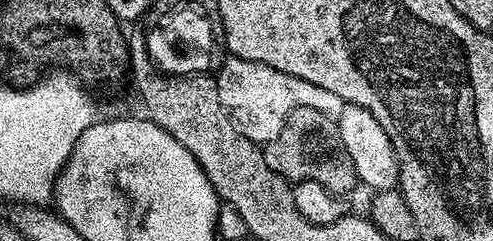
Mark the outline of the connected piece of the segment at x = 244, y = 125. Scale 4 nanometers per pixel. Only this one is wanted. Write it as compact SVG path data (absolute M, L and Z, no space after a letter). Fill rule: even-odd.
M227 55L225 59L218 72L216 68L220 106L224 106L229 114L234 129L244 134L244 138L248 138L253 144L264 146L272 138L276 138L292 110L320 110L320 114L336 118L347 106L340 94L331 94L320 86L312 86L312 82L284 74L284 70L264 66L264 62L248 62L231 55Z

